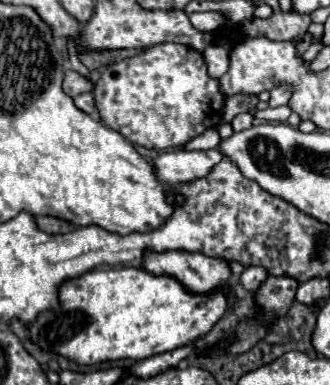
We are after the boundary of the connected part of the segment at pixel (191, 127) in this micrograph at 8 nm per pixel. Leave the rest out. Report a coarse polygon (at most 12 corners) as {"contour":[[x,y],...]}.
{"contour":[[156,44],[110,64],[100,120],[132,144],[184,148],[224,98],[202,52]]}

